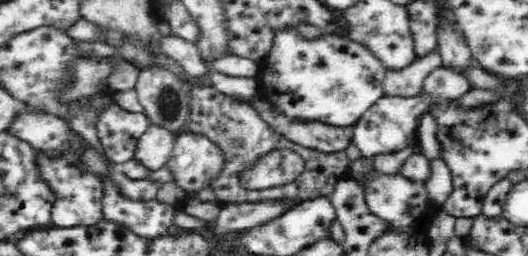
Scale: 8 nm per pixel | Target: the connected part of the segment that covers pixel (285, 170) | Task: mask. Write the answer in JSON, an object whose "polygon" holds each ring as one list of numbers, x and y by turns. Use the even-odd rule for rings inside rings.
{"polygon":[[275,149,261,155,255,165,239,175,241,186,247,190,261,191,293,183,304,171,304,160,289,149]]}

